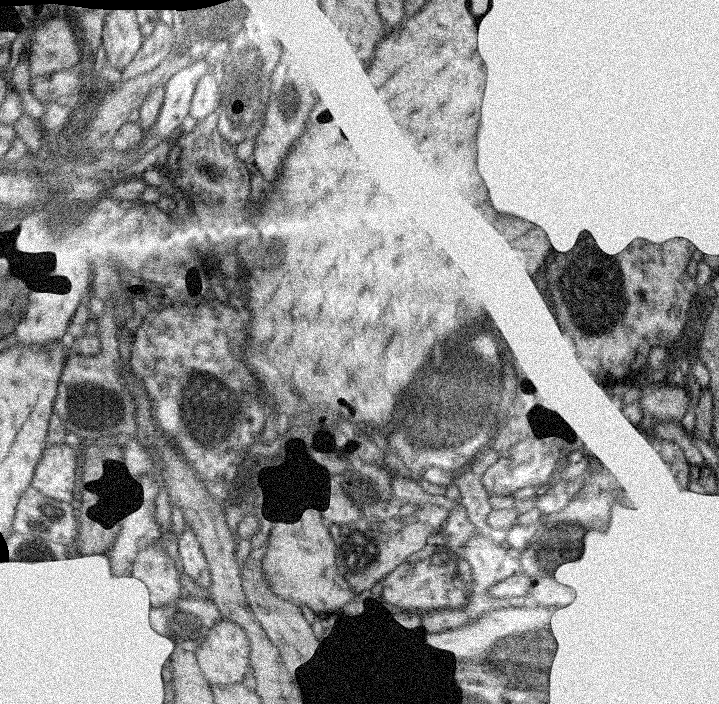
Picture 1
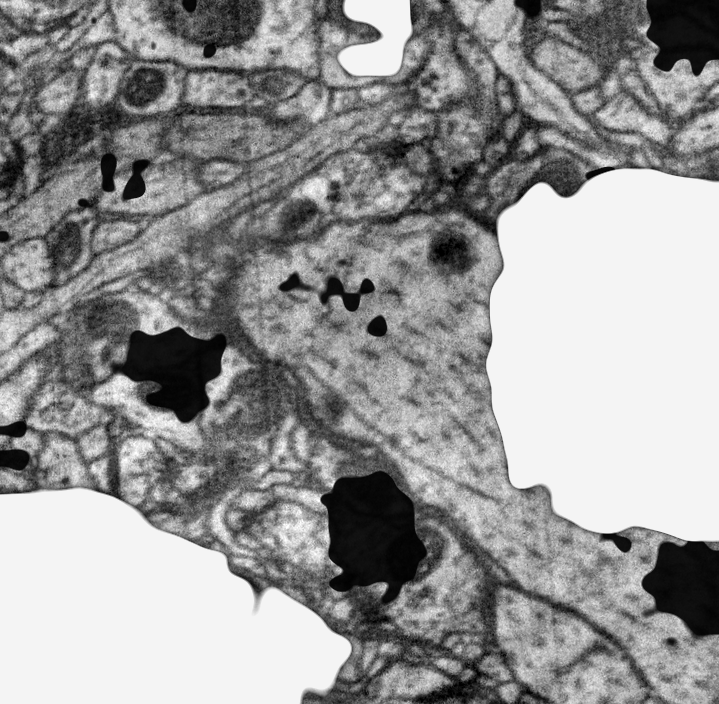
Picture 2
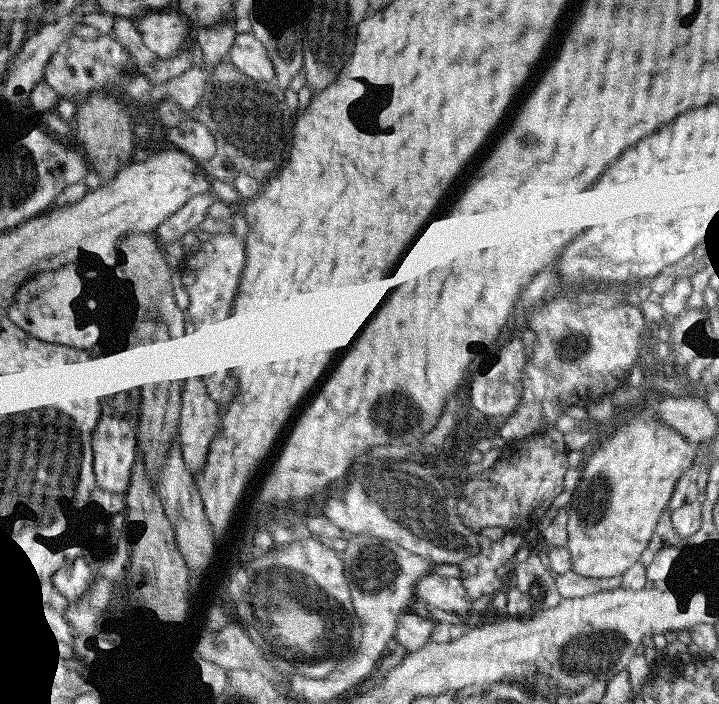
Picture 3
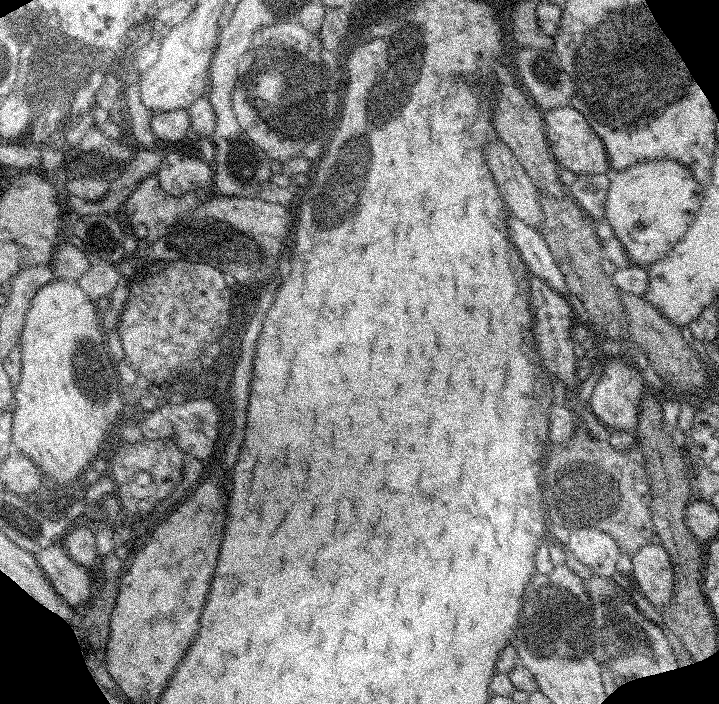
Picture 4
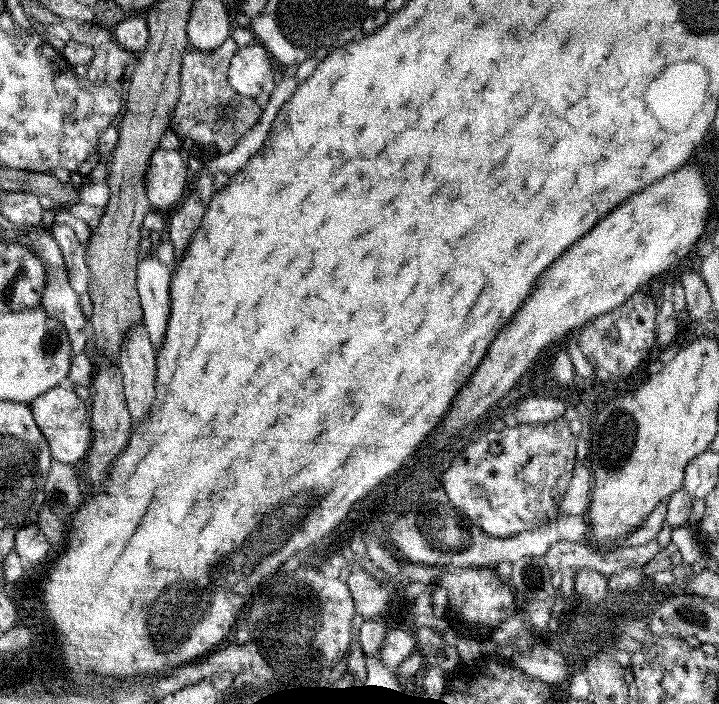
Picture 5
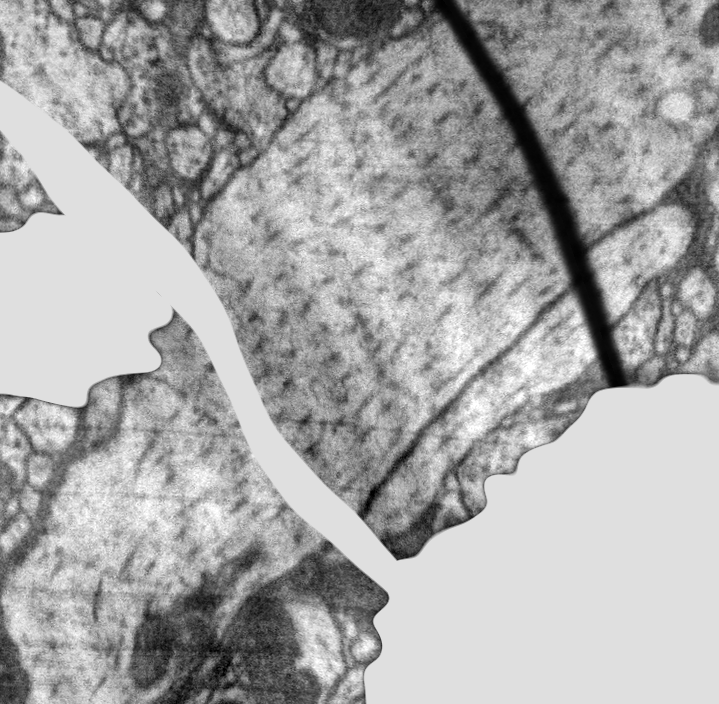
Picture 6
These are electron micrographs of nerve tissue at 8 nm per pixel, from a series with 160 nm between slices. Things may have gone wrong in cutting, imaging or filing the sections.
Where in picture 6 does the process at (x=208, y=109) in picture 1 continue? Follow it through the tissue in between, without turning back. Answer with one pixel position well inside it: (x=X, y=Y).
(x=294, y=73)

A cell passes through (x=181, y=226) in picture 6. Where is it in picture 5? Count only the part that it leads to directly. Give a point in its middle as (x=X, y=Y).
(x=154, y=281)

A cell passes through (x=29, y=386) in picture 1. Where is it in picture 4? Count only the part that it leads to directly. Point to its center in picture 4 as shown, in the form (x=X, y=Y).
(x=641, y=79)

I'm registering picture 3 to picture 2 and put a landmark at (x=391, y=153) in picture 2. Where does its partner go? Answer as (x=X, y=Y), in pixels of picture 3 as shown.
(x=197, y=276)

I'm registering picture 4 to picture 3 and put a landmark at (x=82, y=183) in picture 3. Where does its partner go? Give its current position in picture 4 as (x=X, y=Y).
(x=690, y=351)

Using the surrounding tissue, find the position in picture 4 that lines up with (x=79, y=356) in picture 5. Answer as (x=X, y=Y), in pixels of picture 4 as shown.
(x=604, y=215)

